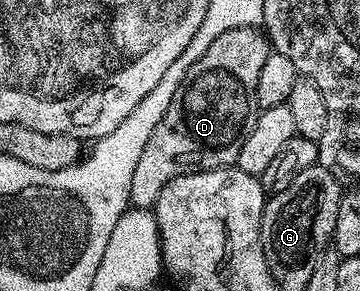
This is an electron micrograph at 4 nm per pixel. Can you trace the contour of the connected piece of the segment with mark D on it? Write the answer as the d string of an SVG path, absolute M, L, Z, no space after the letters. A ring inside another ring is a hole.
M253 27L231 29L229 33L221 33L205 49L205 53L193 65L177 89L169 109L165 109L165 117L157 121L157 129L153 129L153 137L143 143L141 157L137 161L137 169L133 169L131 178L131 207L142 209L154 208L159 194L165 185L182 175L192 175L194 171L212 171L218 167L230 167L239 156L241 145L245 145L247 131L253 129L261 110L255 94L257 93L257 77L261 77L261 65L273 53L266 34Z

